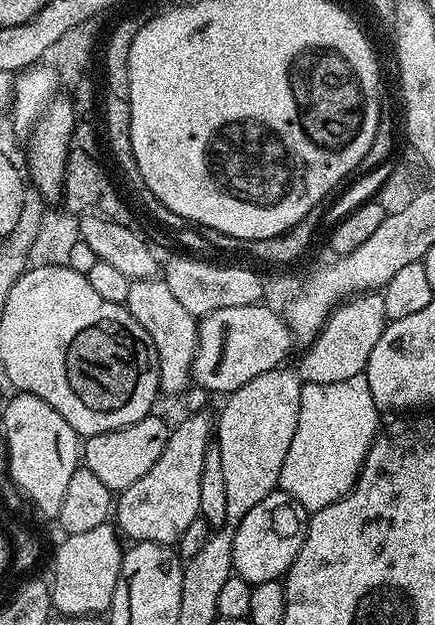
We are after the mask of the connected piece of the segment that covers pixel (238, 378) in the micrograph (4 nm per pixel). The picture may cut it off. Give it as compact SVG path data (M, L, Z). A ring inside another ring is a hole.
M243 305L235 309L219 309L210 315L200 316L197 325L197 360L193 363L193 379L201 387L209 391L228 393L239 389L239 385L247 385L251 377L259 377L259 373L275 371L286 362L289 350L295 347L293 334L289 331L288 322L281 319L266 305Z

